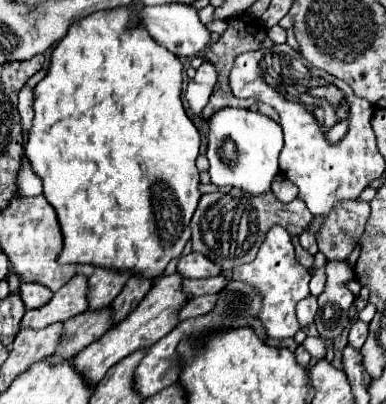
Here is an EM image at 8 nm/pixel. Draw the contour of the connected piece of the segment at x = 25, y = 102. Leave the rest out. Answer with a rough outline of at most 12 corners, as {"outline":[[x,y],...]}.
{"outline":[[33,90],[19,92],[19,114],[25,132],[33,120]]}

